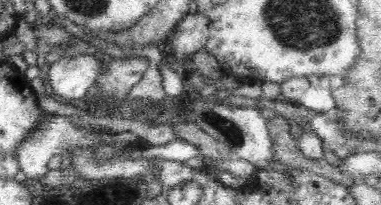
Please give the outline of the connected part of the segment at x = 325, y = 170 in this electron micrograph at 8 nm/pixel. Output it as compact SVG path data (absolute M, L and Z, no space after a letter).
M279 115L267 121L267 124L277 161L281 161L293 169L319 174L341 186L349 187L356 183L354 179L341 173L339 168L330 165L325 158L318 158L318 160L307 158L298 148L298 143L294 139L291 121L285 120Z

